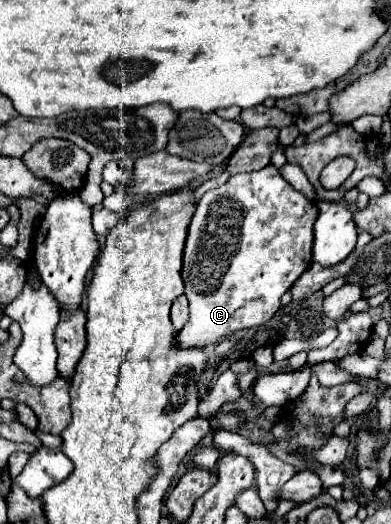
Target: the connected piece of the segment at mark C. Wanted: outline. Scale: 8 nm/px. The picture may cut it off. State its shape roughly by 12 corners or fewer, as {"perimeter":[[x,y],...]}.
{"perimeter":[[270,163],[196,205],[180,347],[266,325],[318,207]]}

